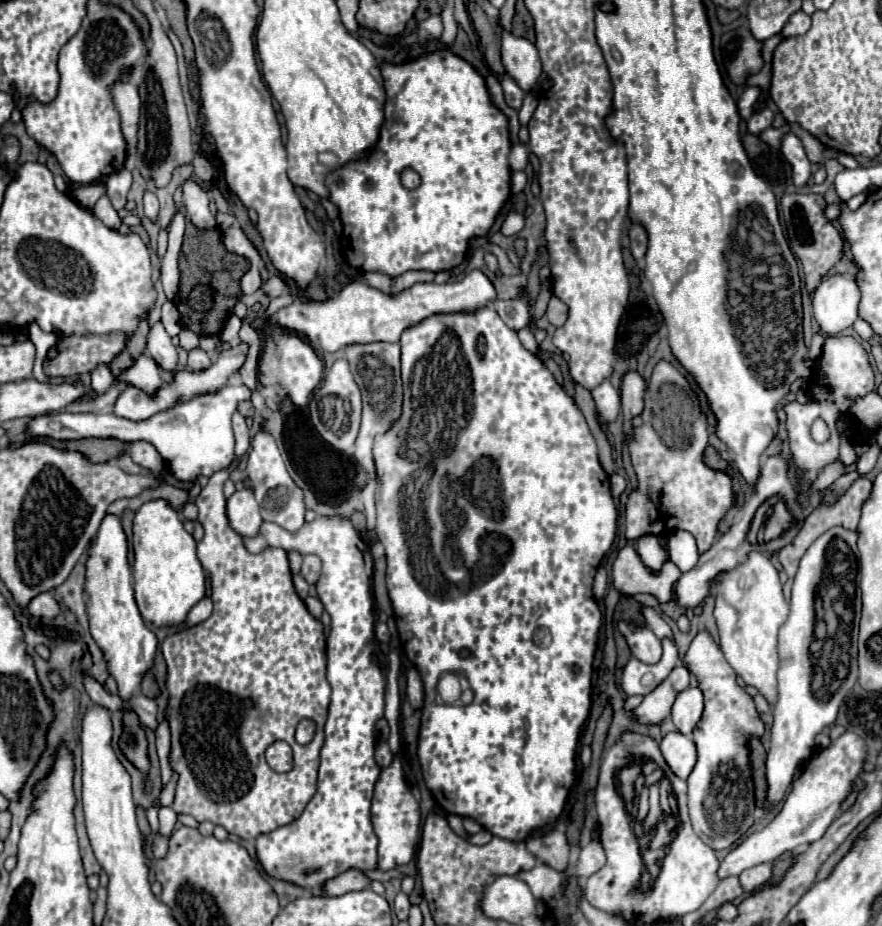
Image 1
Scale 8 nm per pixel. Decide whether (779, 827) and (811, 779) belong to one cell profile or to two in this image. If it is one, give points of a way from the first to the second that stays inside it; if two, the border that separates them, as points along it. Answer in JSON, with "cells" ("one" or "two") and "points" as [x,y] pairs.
{"cells":"one","points":[[799,802]]}

